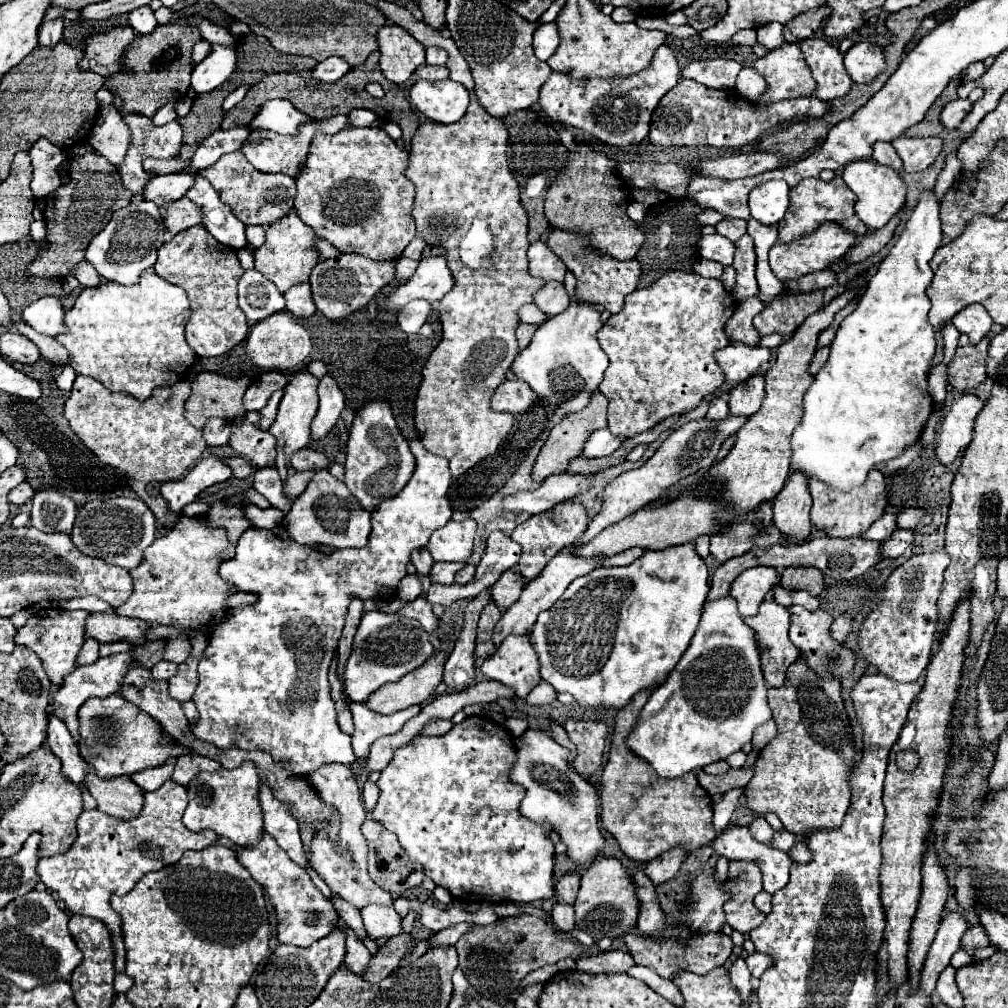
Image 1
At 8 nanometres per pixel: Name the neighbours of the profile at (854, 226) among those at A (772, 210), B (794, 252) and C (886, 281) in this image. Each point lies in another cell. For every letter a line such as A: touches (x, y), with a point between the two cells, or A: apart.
A: touches (787, 208)
B: touches (817, 228)
C: apart

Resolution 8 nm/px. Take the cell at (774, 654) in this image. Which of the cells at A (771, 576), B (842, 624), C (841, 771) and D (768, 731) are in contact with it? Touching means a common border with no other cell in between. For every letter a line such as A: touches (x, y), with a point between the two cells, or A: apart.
A: touches (757, 611)
B: apart
C: touches (785, 676)
D: apart

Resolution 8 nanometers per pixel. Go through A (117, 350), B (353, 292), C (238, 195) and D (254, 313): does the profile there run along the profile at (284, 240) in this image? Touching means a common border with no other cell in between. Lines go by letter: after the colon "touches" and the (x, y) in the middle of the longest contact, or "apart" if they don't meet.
A: apart
B: touches (312, 269)
C: touches (279, 219)
D: touches (268, 279)

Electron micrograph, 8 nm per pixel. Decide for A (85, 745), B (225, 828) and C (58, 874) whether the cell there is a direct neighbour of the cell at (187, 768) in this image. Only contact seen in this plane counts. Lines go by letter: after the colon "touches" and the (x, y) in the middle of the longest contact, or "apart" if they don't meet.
A: touches (183, 755)
B: touches (201, 772)
C: touches (172, 779)

